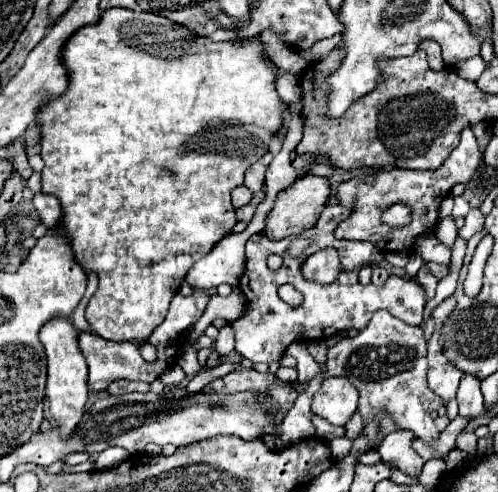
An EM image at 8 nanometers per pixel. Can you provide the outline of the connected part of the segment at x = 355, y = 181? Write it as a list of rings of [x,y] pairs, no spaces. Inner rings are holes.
[[[466,126],[460,134],[460,144],[452,150],[452,154],[444,160],[444,164],[436,170],[402,170],[402,168],[386,168],[370,176],[354,176],[350,180],[340,182],[336,190],[336,200],[344,206],[354,206],[354,212],[342,220],[334,236],[348,240],[368,240],[382,252],[406,252],[414,242],[414,236],[422,236],[422,232],[434,232],[438,220],[440,202],[450,194],[452,186],[458,182],[468,182],[476,174],[482,162],[482,152],[478,148],[476,136],[470,126]],[[394,204],[404,204],[412,210],[412,222],[400,228],[392,228],[382,222],[382,212]]]

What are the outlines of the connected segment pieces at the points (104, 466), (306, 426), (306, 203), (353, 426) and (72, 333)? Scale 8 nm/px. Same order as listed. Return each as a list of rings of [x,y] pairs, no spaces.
[[[110,446],[106,450],[102,450],[98,456],[96,456],[96,470],[108,470],[108,468],[114,468],[118,466],[120,462],[124,462],[128,458],[128,452],[124,448],[118,448],[118,446]]]
[[[316,374],[308,382],[302,382],[300,386],[302,386],[302,390],[298,392],[294,406],[286,412],[282,426],[280,426],[278,438],[284,444],[294,444],[298,440],[312,438],[314,432],[316,432],[314,424],[312,424],[314,414],[310,410],[310,402],[312,402],[312,394],[316,394],[318,388],[320,388],[320,374]]]
[[[300,176],[290,188],[278,192],[274,208],[266,216],[266,226],[264,226],[262,234],[268,236],[270,240],[282,240],[282,238],[288,238],[288,236],[294,236],[298,232],[304,232],[304,230],[312,228],[316,224],[318,216],[320,216],[322,206],[328,200],[328,194],[330,194],[330,188],[328,188],[328,180],[326,178]]]
[[[356,412],[352,418],[350,418],[350,422],[344,426],[346,428],[346,438],[354,438],[354,436],[358,436],[358,432],[362,430],[362,420],[360,420],[362,416],[360,416],[360,412]]]
[[[50,320],[40,330],[40,342],[44,344],[48,358],[48,384],[46,398],[50,402],[50,414],[54,418],[54,426],[60,430],[60,436],[68,440],[84,416],[86,396],[88,396],[88,368],[86,360],[78,348],[78,332],[72,326],[72,320]]]

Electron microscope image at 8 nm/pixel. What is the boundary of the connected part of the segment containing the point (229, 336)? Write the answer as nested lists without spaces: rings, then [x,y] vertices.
[[[228,324],[226,328],[222,328],[222,330],[218,332],[216,352],[218,352],[220,356],[226,356],[226,354],[230,354],[232,350],[234,350],[234,332],[232,332],[232,328],[230,328],[230,324]]]

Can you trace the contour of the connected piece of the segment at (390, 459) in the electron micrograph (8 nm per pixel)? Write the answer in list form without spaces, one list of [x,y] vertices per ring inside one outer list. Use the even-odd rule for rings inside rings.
[[[396,430],[388,434],[376,448],[380,454],[380,460],[388,466],[394,464],[404,474],[410,474],[410,476],[420,474],[424,460],[414,452],[412,448],[414,440],[416,440],[414,432],[408,432],[408,430]]]

